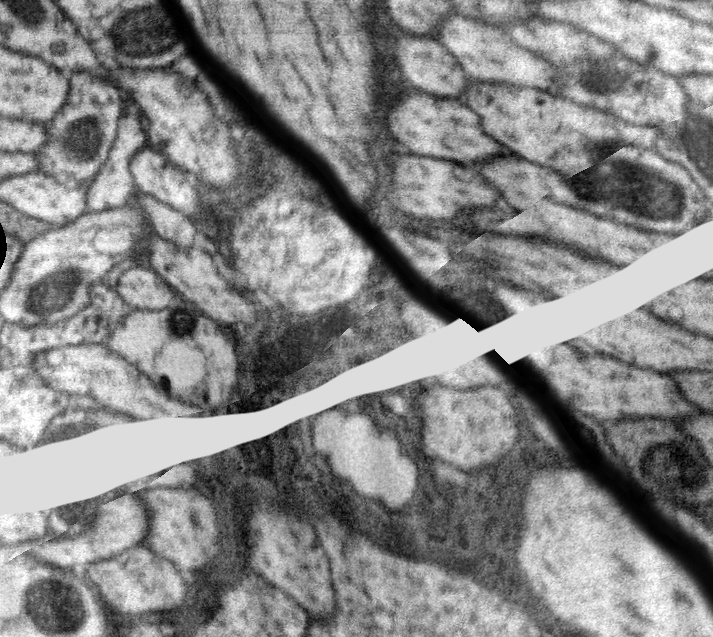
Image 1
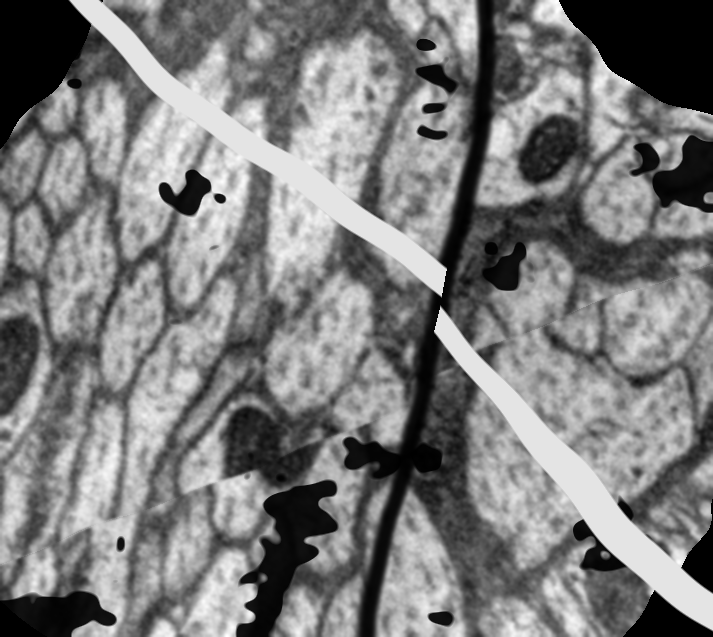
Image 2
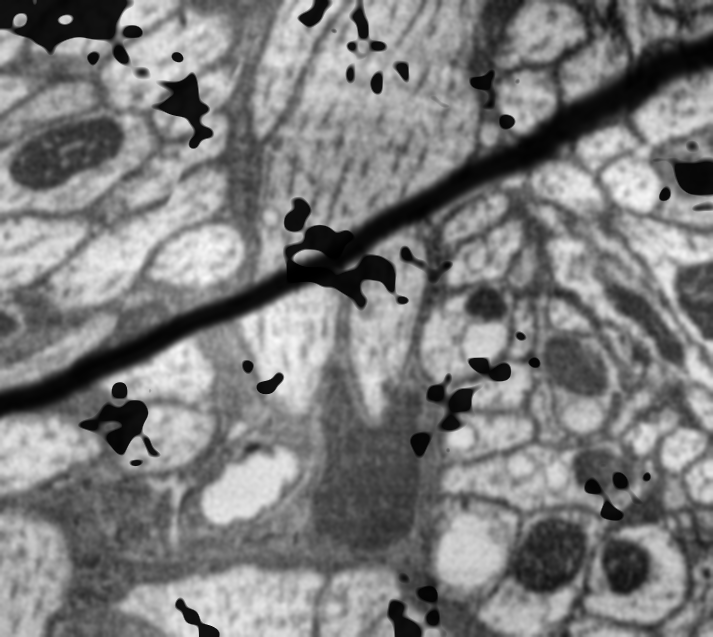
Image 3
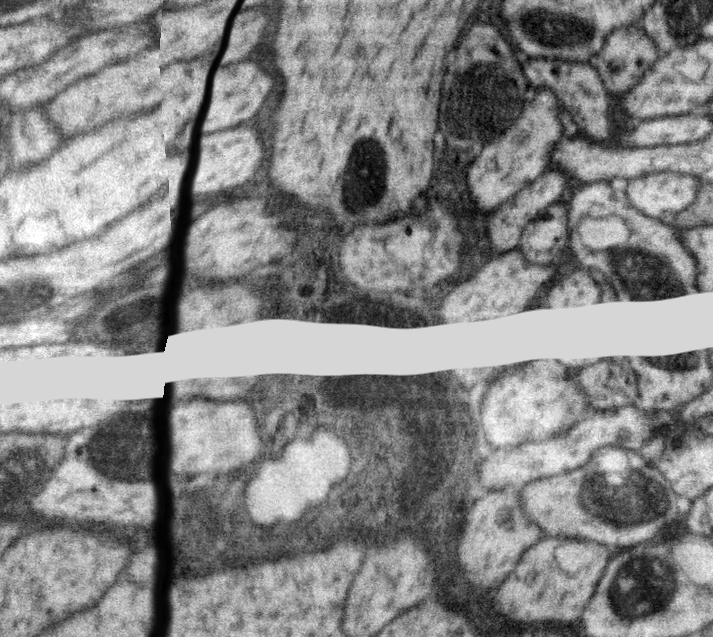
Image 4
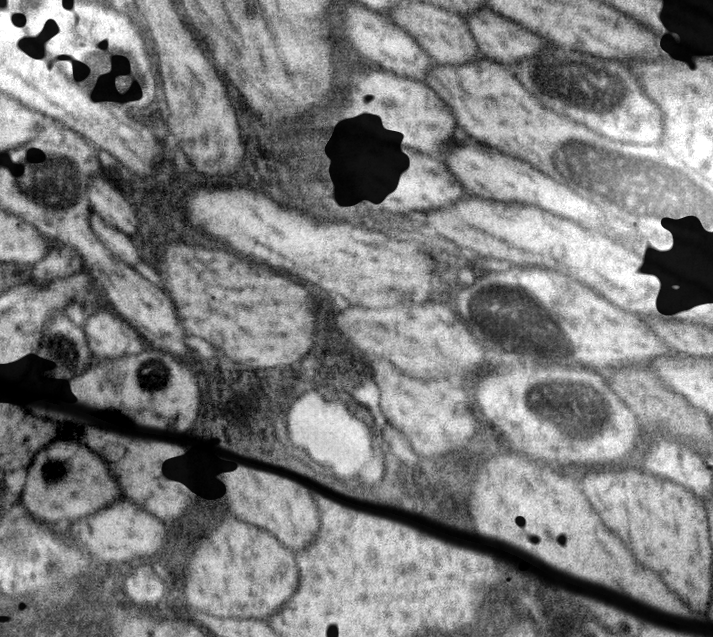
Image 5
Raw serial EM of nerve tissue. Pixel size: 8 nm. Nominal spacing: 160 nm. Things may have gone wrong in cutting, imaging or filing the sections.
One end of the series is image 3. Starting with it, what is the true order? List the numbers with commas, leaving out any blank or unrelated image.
3, 4, 1, 5, 2

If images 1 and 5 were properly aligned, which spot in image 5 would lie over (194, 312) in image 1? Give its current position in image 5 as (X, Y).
(167, 365)

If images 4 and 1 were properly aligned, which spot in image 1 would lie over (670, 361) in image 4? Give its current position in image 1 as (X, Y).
(59, 306)

